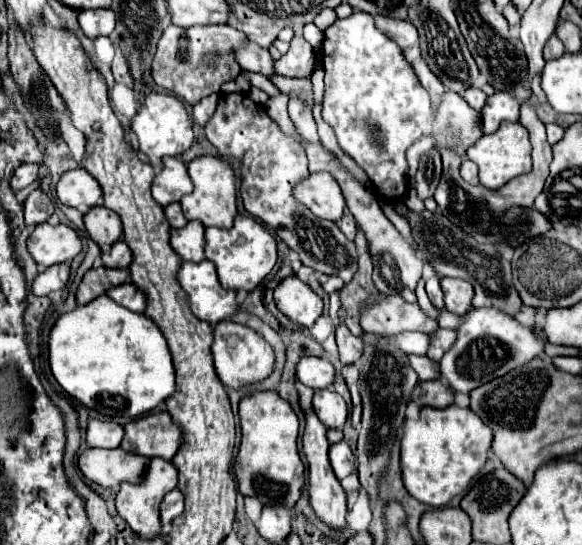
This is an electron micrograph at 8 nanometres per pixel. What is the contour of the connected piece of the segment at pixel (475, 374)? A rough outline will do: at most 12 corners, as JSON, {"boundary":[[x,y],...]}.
{"boundary":[[496,308],[462,316],[440,378],[454,392],[544,352],[532,328]]}

